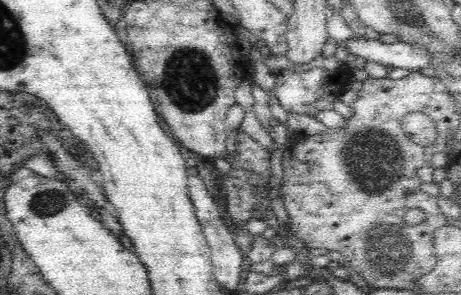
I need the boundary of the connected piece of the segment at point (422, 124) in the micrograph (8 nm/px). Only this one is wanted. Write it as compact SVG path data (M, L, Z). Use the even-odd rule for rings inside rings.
M423 110L403 114L400 124L406 137L416 145L422 147L437 145L439 130L437 130L436 121L433 121L433 118Z

